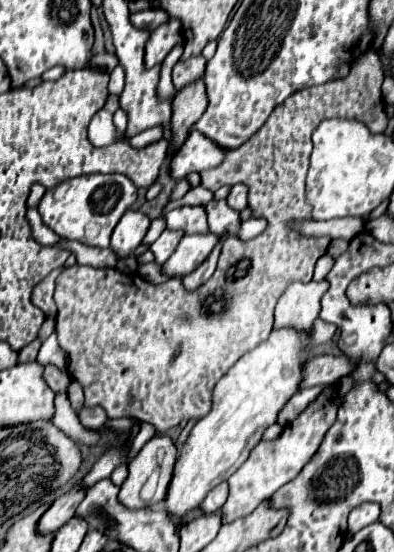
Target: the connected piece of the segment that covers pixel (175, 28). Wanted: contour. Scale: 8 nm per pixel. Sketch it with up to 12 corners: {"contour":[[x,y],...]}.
{"contour":[[179,19],[151,31],[145,65],[151,69],[183,39]]}

